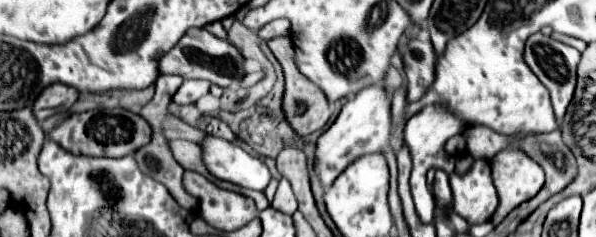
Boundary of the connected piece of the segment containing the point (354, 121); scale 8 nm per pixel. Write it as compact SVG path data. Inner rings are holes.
M383 81L373 83L371 87L365 87L363 91L359 91L355 97L347 99L347 103L343 105L339 117L335 119L335 123L319 137L317 141L317 153L315 153L315 171L319 173L319 179L323 183L323 189L328 190L333 181L343 173L343 169L355 161L359 155L363 153L385 153L389 159L389 167L391 167L391 183L395 185L395 173L397 173L397 163L395 163L395 155L391 153L391 95L387 95L387 91L383 91Z

